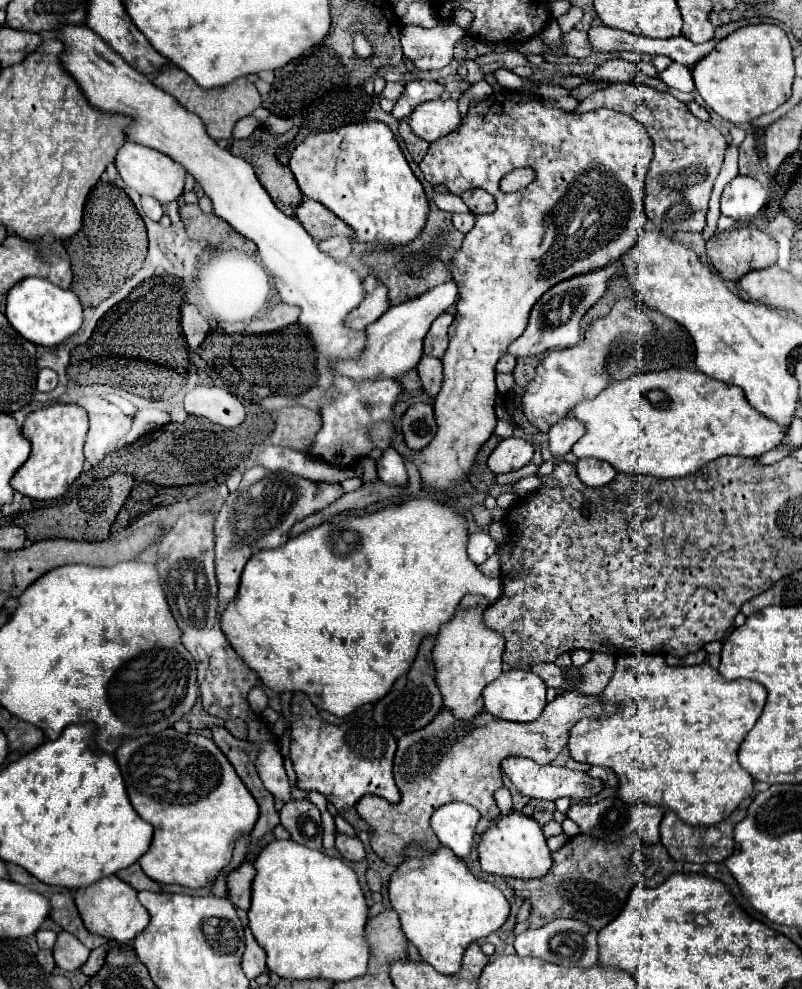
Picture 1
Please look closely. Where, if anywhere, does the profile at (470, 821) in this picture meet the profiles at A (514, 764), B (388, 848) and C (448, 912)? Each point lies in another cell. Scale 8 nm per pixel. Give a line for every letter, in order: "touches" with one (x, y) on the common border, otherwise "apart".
A: apart
B: touches (446, 804)
C: touches (453, 852)

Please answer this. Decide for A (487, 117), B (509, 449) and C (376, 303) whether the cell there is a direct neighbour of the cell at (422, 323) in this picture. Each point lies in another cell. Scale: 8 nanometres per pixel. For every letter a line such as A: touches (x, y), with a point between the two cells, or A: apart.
A: touches (457, 288)
B: apart
C: touches (378, 318)

